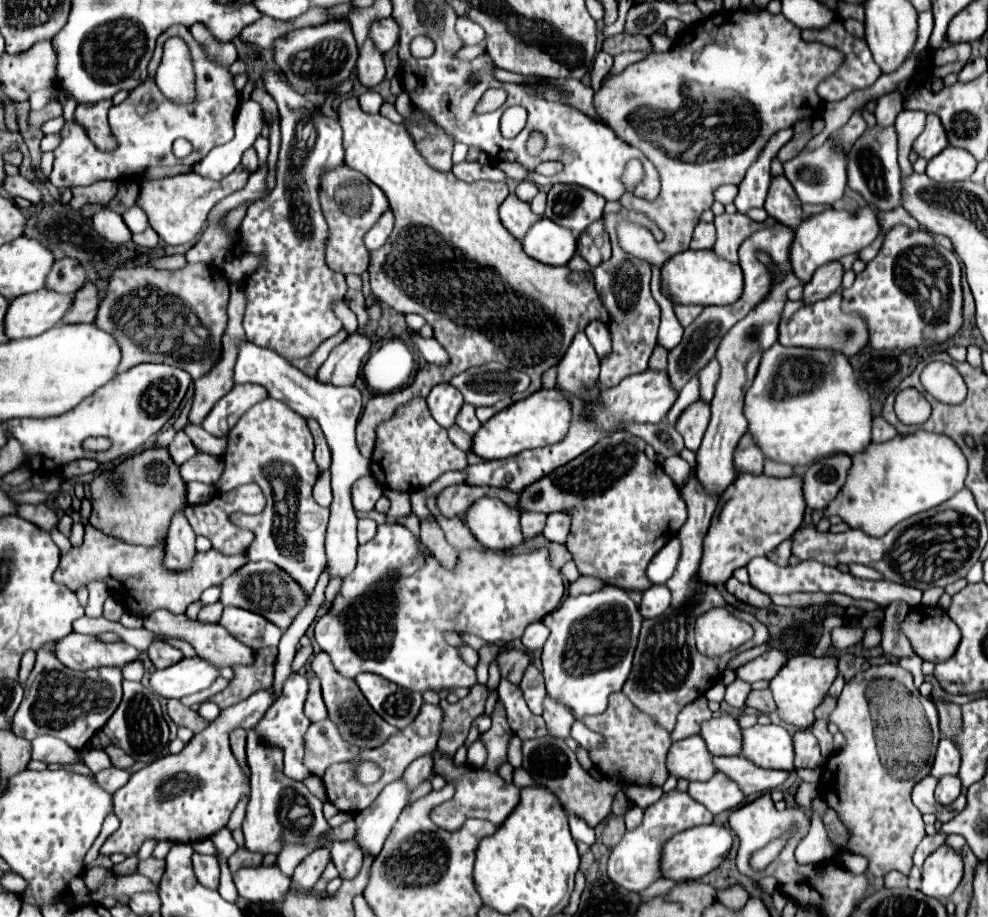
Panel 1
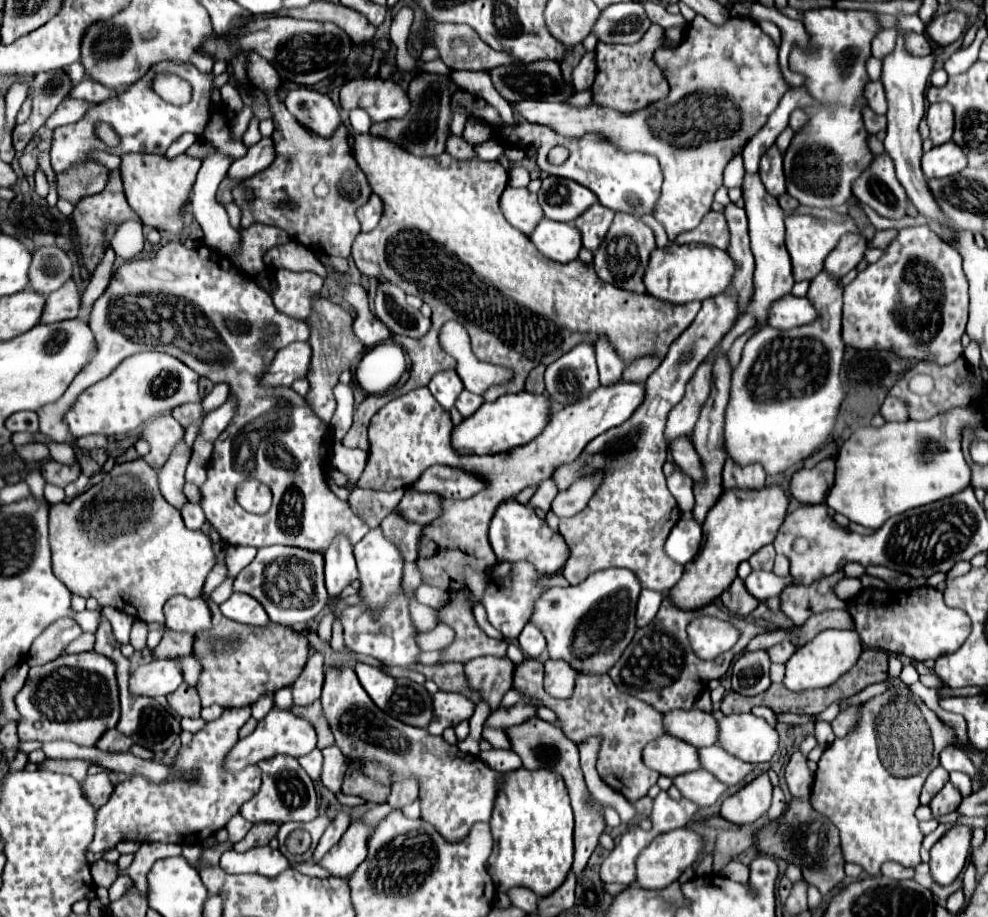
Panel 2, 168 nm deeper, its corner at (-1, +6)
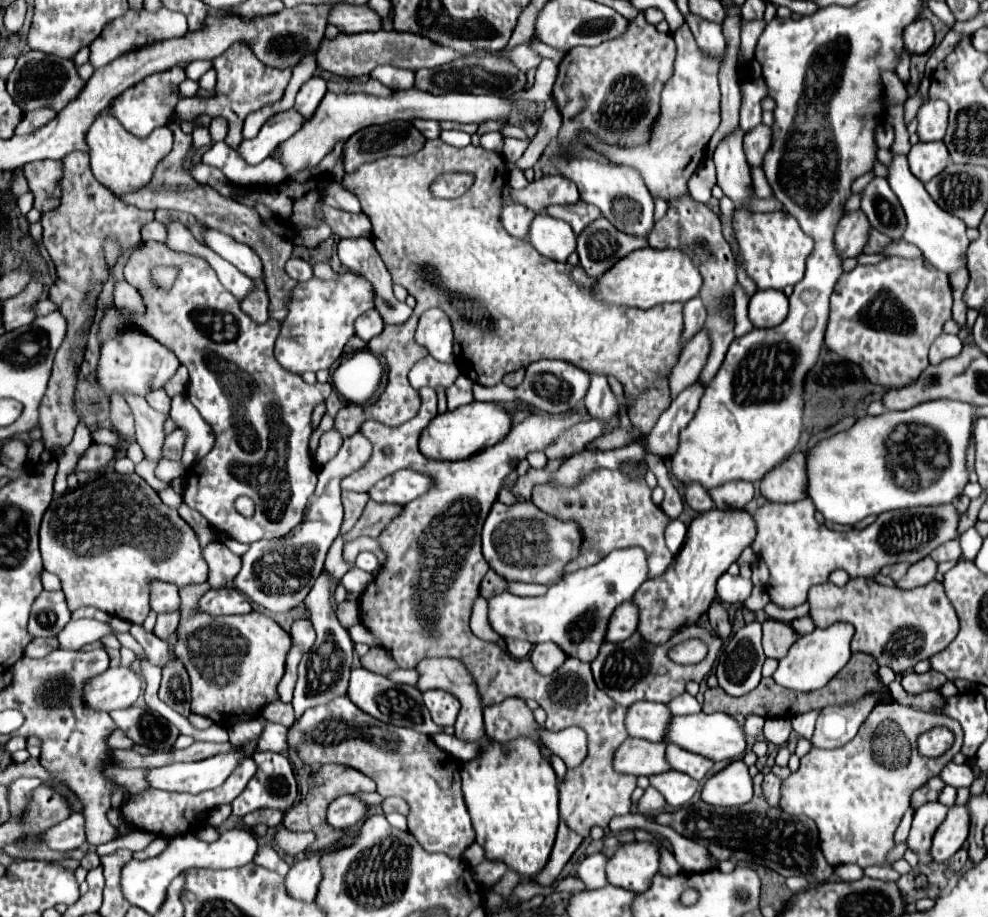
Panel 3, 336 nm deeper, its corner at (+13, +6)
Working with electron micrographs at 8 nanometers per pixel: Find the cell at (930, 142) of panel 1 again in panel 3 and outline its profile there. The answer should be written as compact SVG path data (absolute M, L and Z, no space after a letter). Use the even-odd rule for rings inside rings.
M931 100L919 108L917 134L921 142L943 140L947 130L947 112L949 112L949 106L943 100Z

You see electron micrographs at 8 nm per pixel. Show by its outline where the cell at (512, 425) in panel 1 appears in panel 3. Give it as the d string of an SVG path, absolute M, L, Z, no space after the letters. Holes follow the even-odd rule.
M473 402L459 406L457 410L447 410L437 414L429 426L419 434L419 450L431 460L463 460L469 458L505 438L511 428L511 414L505 412L495 402Z

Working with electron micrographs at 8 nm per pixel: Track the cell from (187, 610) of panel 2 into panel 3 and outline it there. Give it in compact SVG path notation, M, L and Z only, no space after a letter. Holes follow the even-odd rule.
M151 580L149 590L151 590L151 610L155 610L157 614L179 608L181 600L175 584L163 580Z

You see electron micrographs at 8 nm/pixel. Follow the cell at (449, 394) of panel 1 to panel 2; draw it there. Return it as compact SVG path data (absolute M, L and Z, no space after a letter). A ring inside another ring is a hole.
M445 370L435 374L435 378L429 382L429 390L445 410L451 410L457 396L463 392L463 382L455 370Z

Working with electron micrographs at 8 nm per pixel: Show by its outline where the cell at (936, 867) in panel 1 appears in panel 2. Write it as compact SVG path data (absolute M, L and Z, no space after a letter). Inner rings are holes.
M955 826L931 848L931 878L941 886L949 886L963 870L971 850L971 828Z

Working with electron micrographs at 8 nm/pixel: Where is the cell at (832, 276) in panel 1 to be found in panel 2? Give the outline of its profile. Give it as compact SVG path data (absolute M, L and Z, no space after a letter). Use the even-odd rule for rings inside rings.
M845 234L839 240L839 246L827 256L823 270L833 276L833 278L841 278L845 276L849 270L853 270L861 260L863 260L863 252L867 250L867 240L863 234Z

